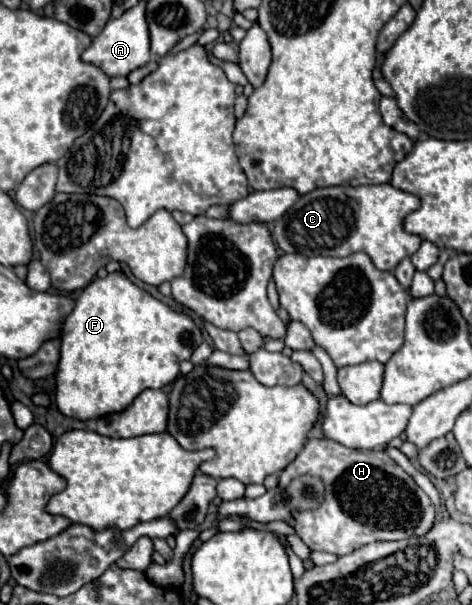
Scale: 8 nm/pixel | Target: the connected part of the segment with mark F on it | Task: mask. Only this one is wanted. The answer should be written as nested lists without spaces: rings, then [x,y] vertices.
[[[119,272],[107,278],[95,278],[77,298],[75,310],[61,328],[61,358],[55,372],[55,402],[63,416],[75,420],[95,420],[107,414],[123,412],[145,388],[163,388],[179,374],[181,360],[189,360],[193,348],[201,342],[201,330],[187,314],[173,312],[167,304],[155,300],[137,288]]]

